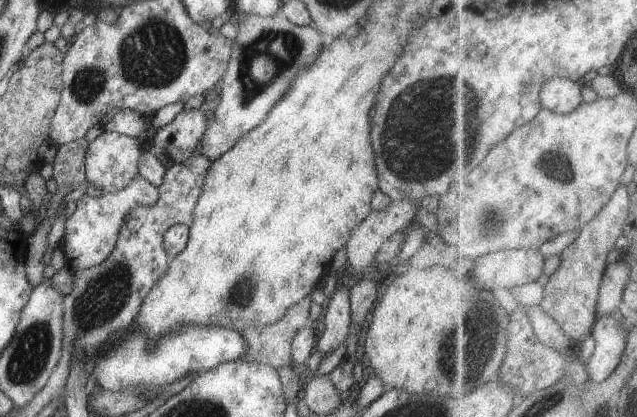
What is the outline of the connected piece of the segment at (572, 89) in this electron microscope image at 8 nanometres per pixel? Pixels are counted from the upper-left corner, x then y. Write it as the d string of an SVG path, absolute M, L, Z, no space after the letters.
M554 78L544 85L544 106L554 112L570 114L584 104L583 82Z

